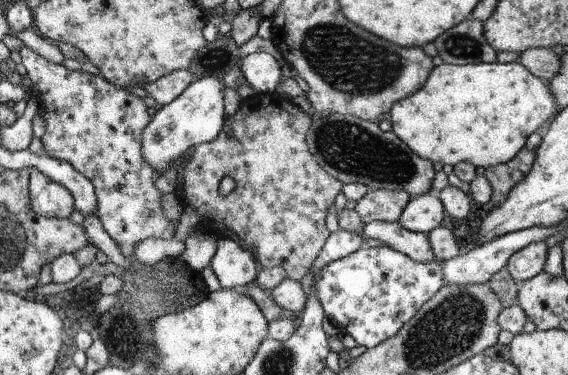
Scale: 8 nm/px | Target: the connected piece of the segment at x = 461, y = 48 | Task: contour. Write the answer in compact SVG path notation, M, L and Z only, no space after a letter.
M471 17L446 29L434 44L444 63L467 65L496 61L497 52L485 39L483 23Z

